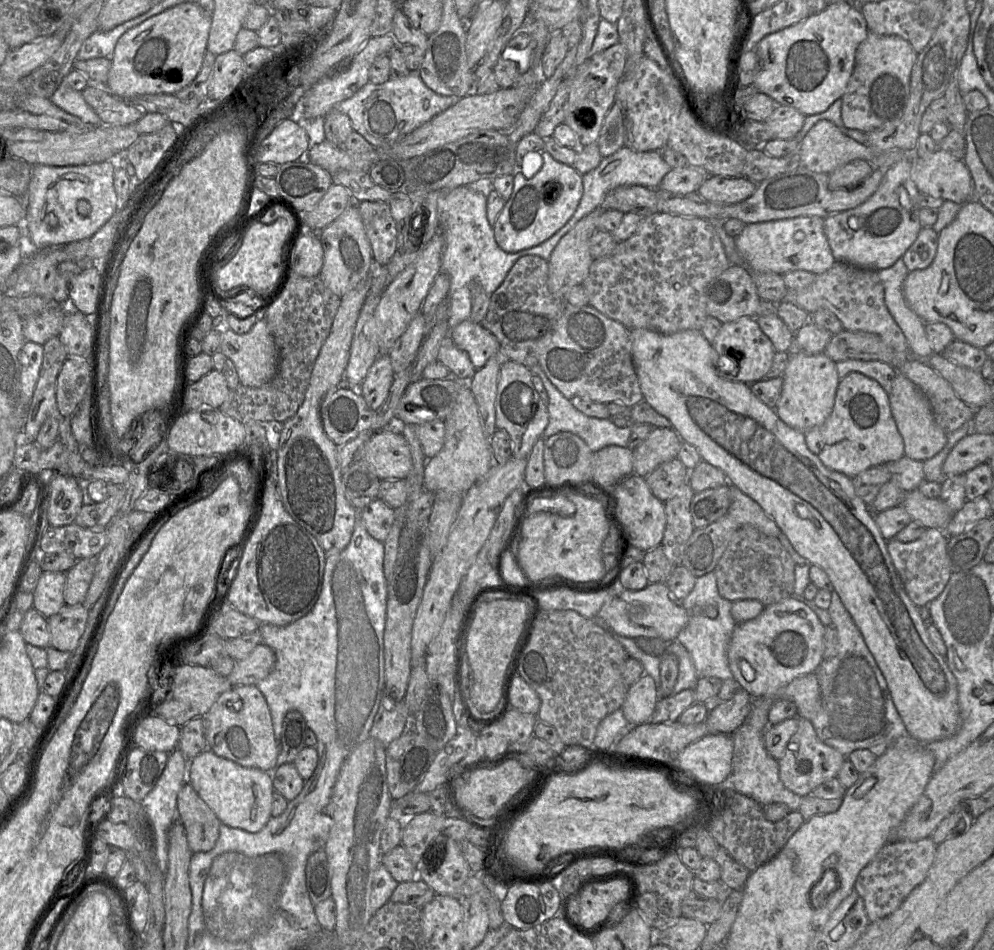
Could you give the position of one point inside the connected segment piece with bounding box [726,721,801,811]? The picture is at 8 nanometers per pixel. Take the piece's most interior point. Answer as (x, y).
(755, 773)

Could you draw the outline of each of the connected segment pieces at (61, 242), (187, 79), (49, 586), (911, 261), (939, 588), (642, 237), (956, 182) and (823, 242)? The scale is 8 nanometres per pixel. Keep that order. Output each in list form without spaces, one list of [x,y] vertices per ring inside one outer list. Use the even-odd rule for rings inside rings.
[[[116,161],[72,166],[32,165],[24,227],[36,249],[62,247],[94,235],[116,212]]]
[[[183,2],[155,15],[125,32],[118,40],[112,57],[105,88],[120,98],[144,94],[175,94],[189,85],[199,73],[212,22],[212,13],[206,12],[198,3]]]
[[[42,572],[33,593],[33,608],[48,618],[65,605],[63,590],[65,572]]]
[[[923,227],[916,240],[902,256],[909,272],[929,267],[934,261],[939,243],[939,234],[932,227]]]
[[[926,528],[915,541],[900,542],[887,540],[887,551],[910,600],[917,607],[924,607],[944,590],[950,575],[950,561],[947,555],[947,535],[937,528]]]
[[[657,212],[642,217],[634,234],[619,242],[613,254],[594,259],[581,285],[589,298],[589,305],[626,328],[673,334],[683,330],[701,330],[708,317],[706,287],[729,266],[721,240],[710,221]]]
[[[937,149],[928,157],[918,158],[912,154],[911,178],[920,193],[945,201],[963,205],[974,198],[974,181],[971,172],[963,160]]]
[[[800,216],[789,219],[747,224],[735,238],[735,245],[746,267],[752,272],[783,275],[806,271],[820,275],[836,263],[823,229],[824,219],[818,216]]]

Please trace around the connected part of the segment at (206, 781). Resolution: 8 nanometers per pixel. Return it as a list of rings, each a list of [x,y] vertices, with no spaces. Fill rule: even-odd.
[[[206,749],[190,761],[189,783],[220,822],[229,827],[256,833],[272,817],[275,790],[271,772],[243,767]]]

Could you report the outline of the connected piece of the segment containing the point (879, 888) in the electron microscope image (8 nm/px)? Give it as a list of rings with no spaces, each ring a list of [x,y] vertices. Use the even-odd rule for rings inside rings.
[[[930,836],[917,841],[889,842],[860,871],[854,889],[863,899],[870,922],[893,913],[909,893],[923,882],[933,864],[936,849],[937,845]]]

